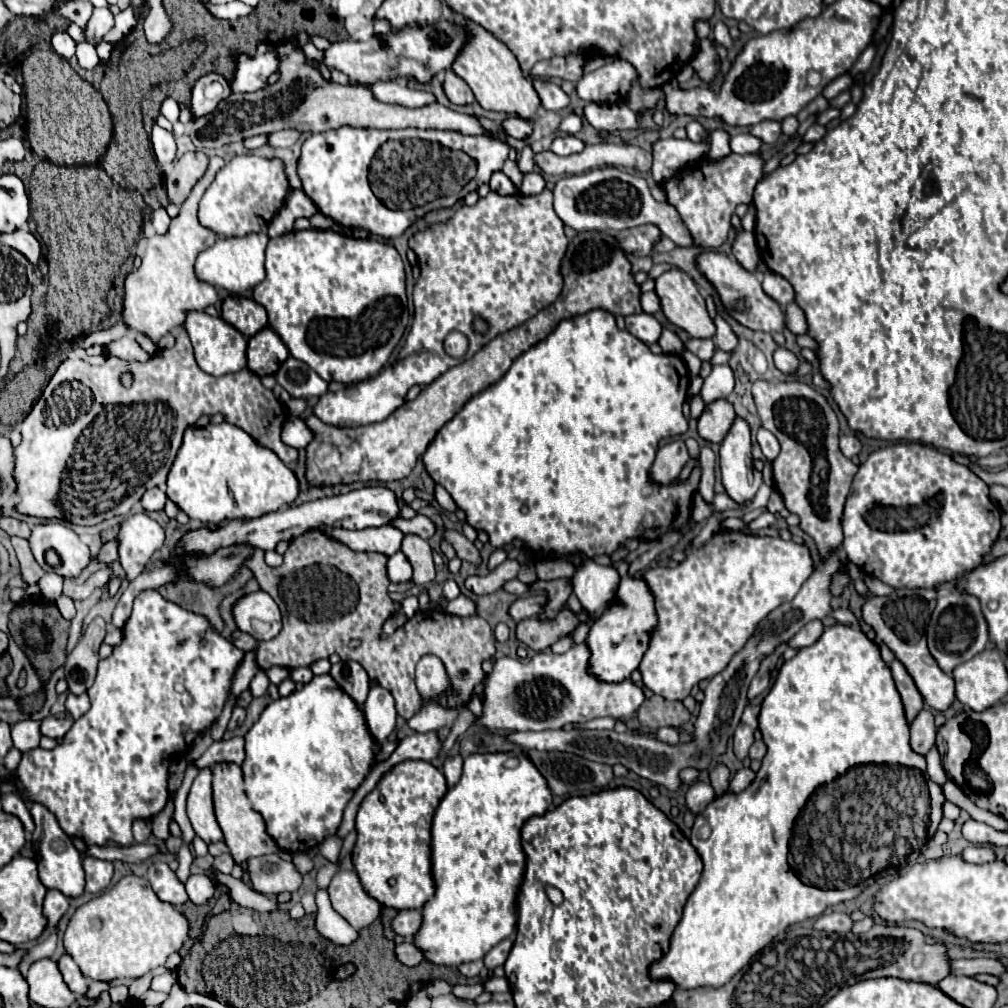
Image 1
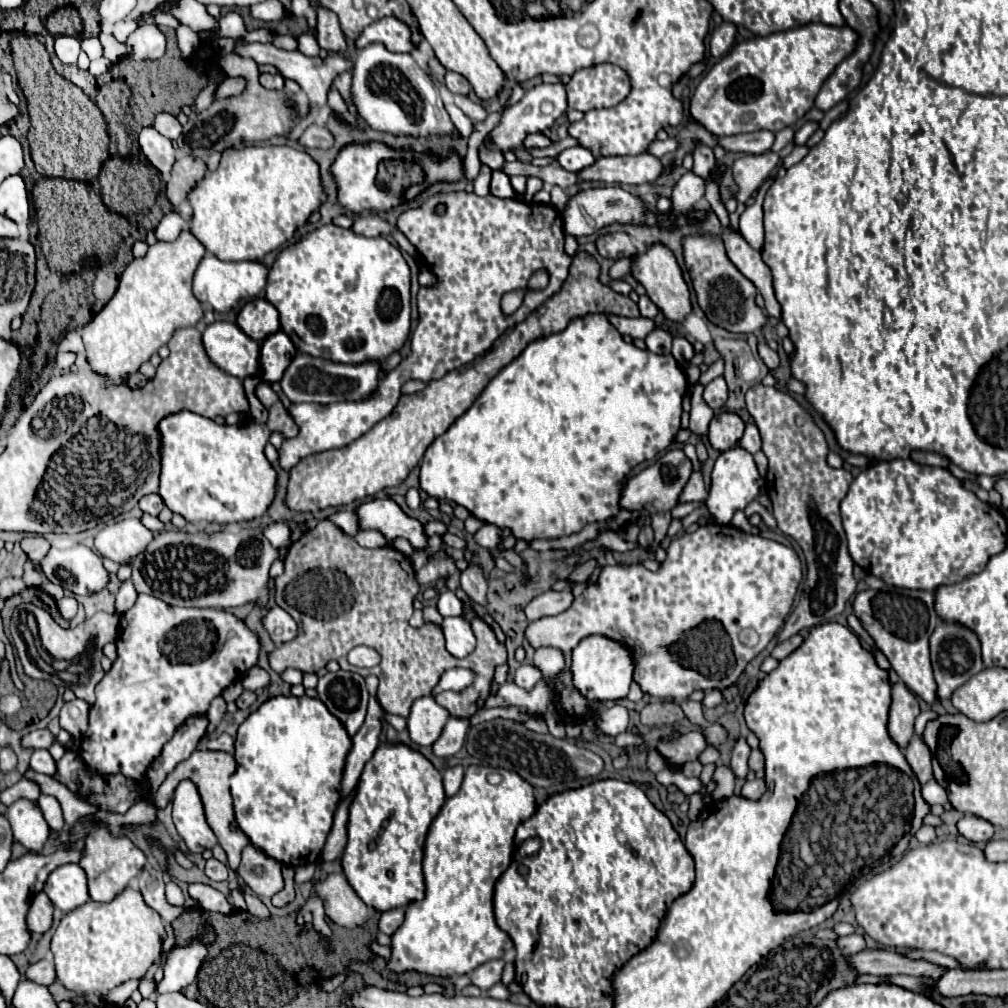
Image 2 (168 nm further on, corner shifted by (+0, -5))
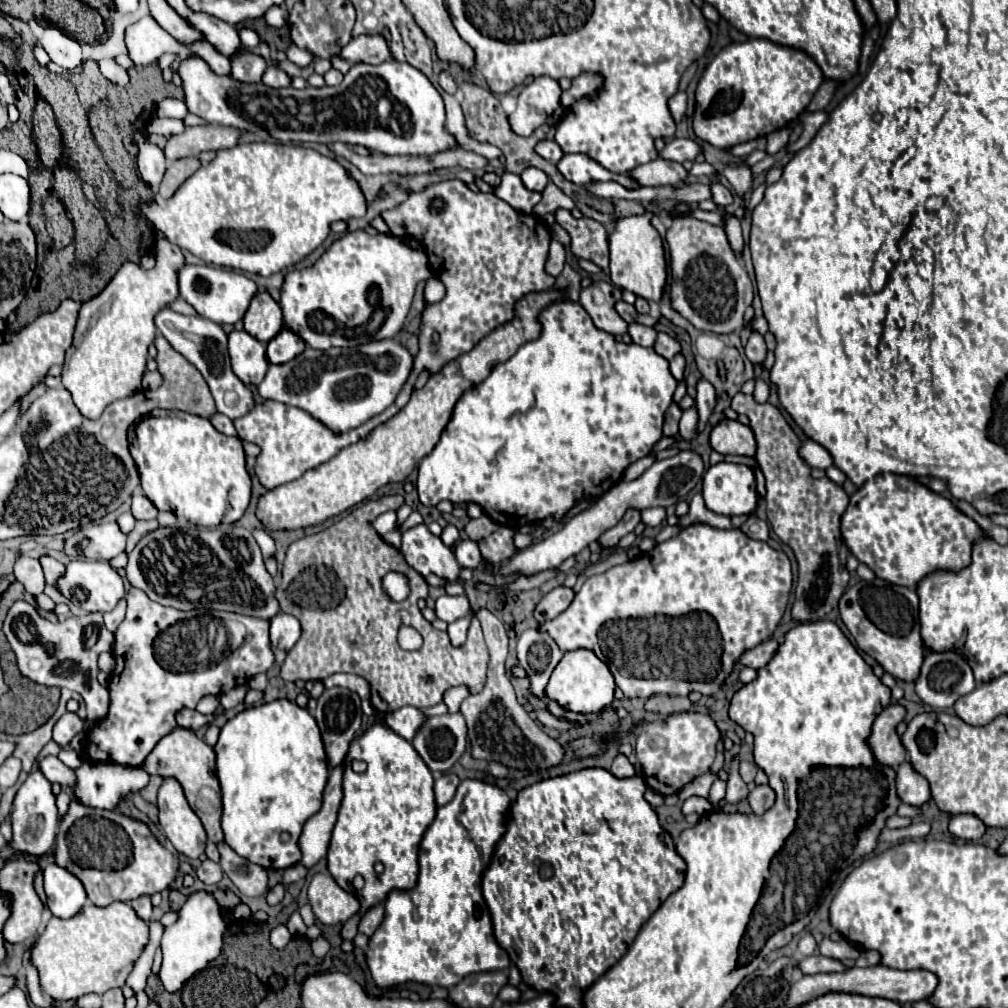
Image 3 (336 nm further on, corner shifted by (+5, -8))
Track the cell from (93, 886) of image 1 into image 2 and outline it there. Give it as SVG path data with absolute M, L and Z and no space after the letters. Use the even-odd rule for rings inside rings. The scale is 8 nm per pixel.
M108 828L92 830L86 840L84 852L86 854L80 860L80 868L86 872L90 898L96 902L110 902L146 864L146 856L130 842L130 838L125 834L114 834Z

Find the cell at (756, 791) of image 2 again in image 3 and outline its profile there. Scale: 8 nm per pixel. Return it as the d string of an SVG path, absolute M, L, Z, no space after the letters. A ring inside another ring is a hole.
M757 785L749 793L749 805L755 815L763 815L775 803L775 791L769 785Z

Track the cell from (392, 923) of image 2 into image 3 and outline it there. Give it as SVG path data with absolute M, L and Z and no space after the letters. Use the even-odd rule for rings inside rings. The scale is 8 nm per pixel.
M383 903L379 905L373 905L371 909L367 909L359 921L359 933L365 933L367 937L373 935L373 931L377 929L377 925L381 925L383 921L383 915L385 915L385 909L383 909Z

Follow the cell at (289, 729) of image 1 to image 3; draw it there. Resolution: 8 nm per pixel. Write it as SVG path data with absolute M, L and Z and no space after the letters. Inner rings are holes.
M277 699L273 703L243 709L223 725L219 741L213 749L215 771L223 797L221 827L225 833L225 843L235 853L253 857L253 863L259 863L265 869L289 867L289 855L295 857L291 865L299 863L301 851L297 849L297 837L301 835L303 823L321 807L321 793L329 777L321 733L309 711L301 709L289 699Z

